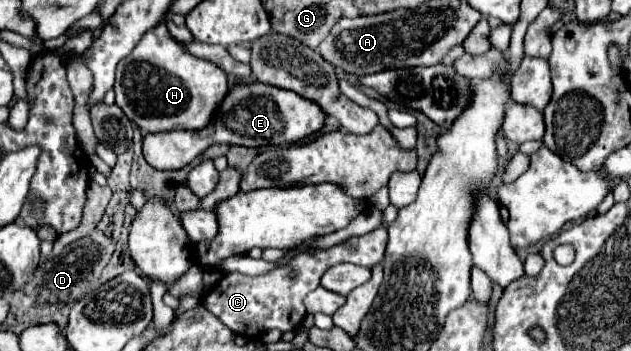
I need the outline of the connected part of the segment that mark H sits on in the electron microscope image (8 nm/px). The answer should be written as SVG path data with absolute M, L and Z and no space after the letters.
M165 23L149 29L137 47L117 65L115 103L143 131L165 133L175 129L197 131L209 125L217 105L229 93L227 75L213 63L193 57L171 37Z

